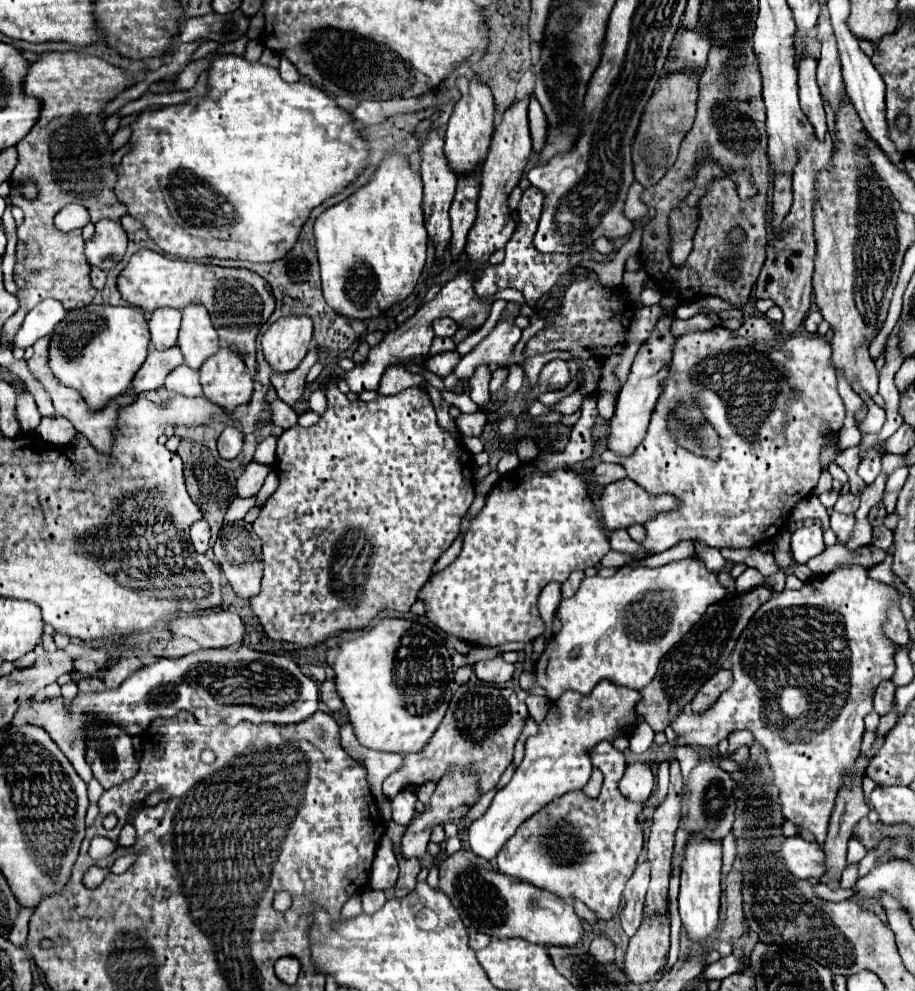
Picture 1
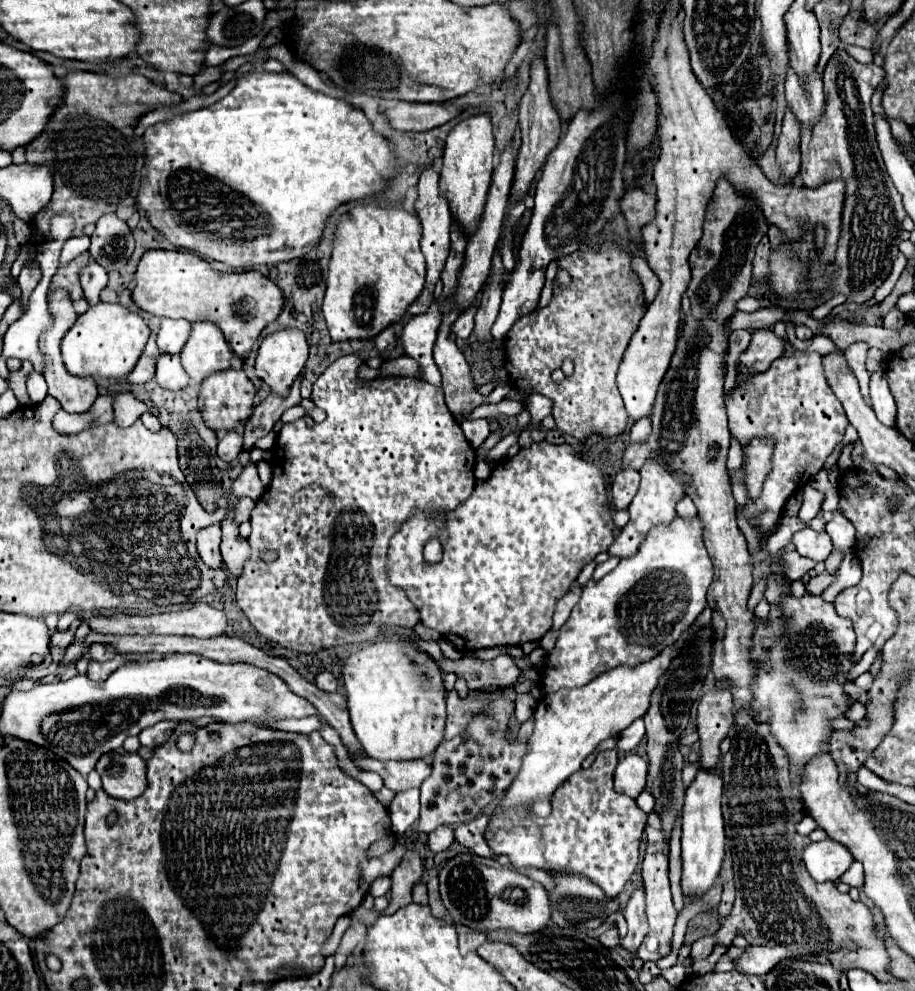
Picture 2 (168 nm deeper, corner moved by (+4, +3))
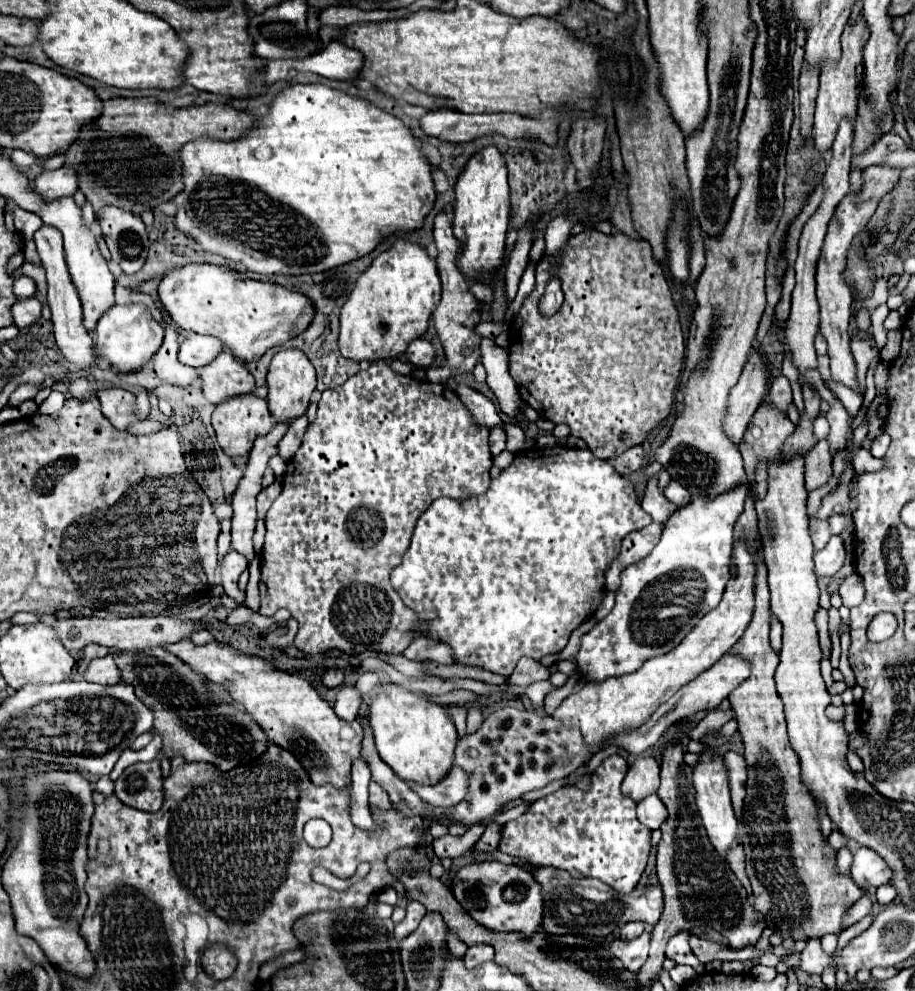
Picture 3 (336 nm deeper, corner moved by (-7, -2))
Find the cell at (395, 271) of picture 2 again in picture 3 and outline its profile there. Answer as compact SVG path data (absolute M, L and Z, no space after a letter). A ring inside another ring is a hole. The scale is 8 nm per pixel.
M396 239L394 245L382 251L366 271L356 279L354 289L348 295L348 301L340 309L340 337L338 347L340 353L354 361L376 361L376 359L396 359L406 351L406 345L428 329L428 319L440 301L440 277L436 269L436 261L426 253L426 249L408 239Z

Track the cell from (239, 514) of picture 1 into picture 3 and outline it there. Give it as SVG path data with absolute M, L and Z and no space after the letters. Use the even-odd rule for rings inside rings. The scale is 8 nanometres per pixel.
M230 549L230 551L220 559L220 577L222 577L224 593L226 593L228 597L236 599L238 603L242 603L244 597L246 597L246 595L236 587L238 577L240 577L240 573L246 569L246 565L248 565L248 561L246 561L240 553L236 553L234 549Z

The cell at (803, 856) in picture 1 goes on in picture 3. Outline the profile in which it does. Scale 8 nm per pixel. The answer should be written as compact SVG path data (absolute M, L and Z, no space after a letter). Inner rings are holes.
M860 847L852 855L852 865L850 865L850 877L856 881L858 887L878 887L882 883L890 883L890 867L876 857L876 853L868 847Z

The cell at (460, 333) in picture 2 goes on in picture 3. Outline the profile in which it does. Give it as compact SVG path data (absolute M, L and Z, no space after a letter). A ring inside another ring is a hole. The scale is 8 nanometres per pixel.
M482 339L480 343L482 351L482 363L486 367L486 383L494 391L494 395L500 401L500 409L506 415L516 415L520 411L518 407L518 387L516 381L508 373L508 355L502 347L498 347L492 339Z

